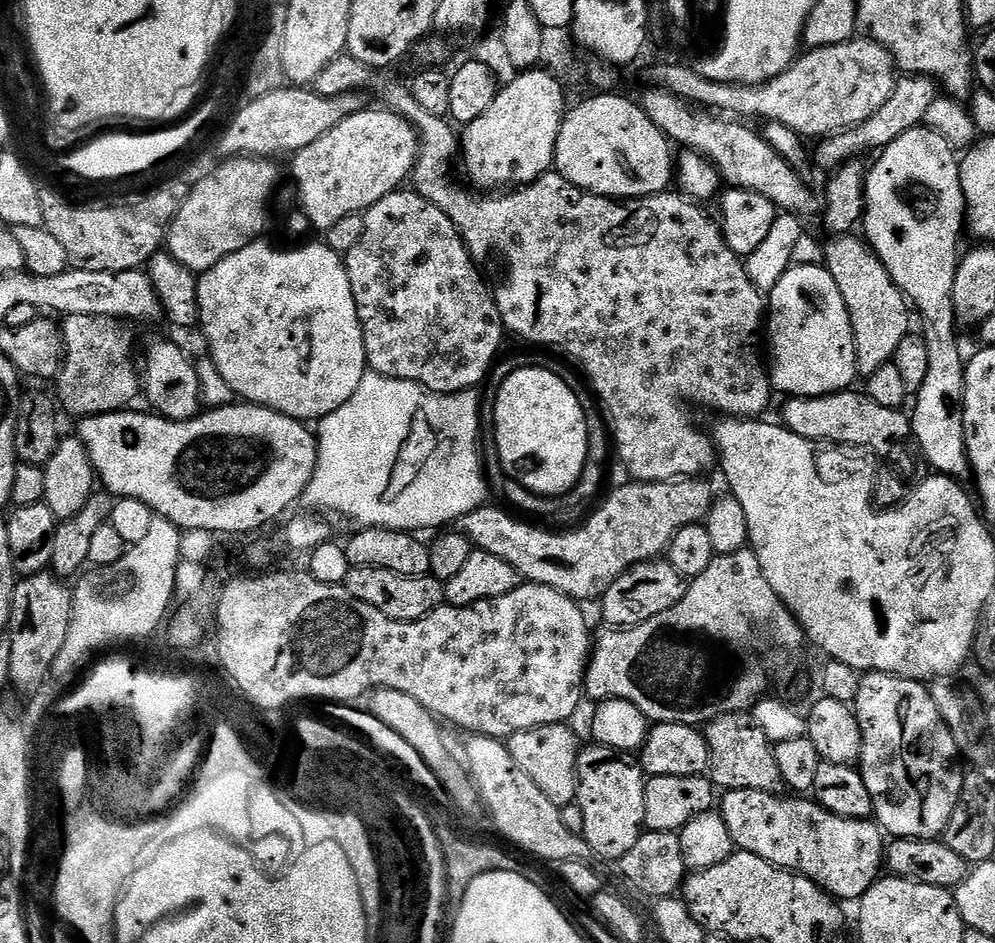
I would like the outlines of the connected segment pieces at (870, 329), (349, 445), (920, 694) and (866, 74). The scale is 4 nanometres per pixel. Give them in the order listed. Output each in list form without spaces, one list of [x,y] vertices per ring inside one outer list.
[[[852,234],[837,235],[840,236],[837,240],[825,246],[822,264],[841,290],[846,310],[849,311],[850,326],[853,328],[856,367],[861,373],[867,374],[895,357],[898,342],[910,330],[910,304],[871,247],[859,235],[848,235]]]
[[[365,374],[361,378],[358,390],[340,408],[329,413],[319,421],[318,443],[316,445],[315,467],[311,471],[307,484],[303,488],[303,499],[313,504],[316,510],[325,513],[337,512],[340,516],[349,516],[357,520],[357,525],[394,528],[399,532],[419,533],[419,528],[436,528],[446,526],[450,520],[462,518],[465,513],[481,507],[485,503],[484,495],[488,492],[488,484],[484,481],[484,472],[480,469],[480,452],[476,449],[476,431],[480,428],[480,408],[476,405],[477,393],[472,390],[462,392],[429,392],[428,389],[410,382],[409,380],[396,380],[392,376],[377,376]]]
[[[868,670],[857,679],[856,694],[854,697],[854,711],[858,718],[858,726],[862,730],[862,750],[858,761],[858,771],[860,777],[866,782],[866,790],[870,790],[872,799],[872,810],[874,819],[881,829],[889,837],[909,836],[919,840],[931,840],[939,837],[944,830],[944,824],[948,821],[949,814],[952,813],[952,805],[956,803],[956,794],[958,791],[958,772],[956,776],[956,756],[958,749],[946,722],[942,722],[942,714],[938,714],[938,706],[934,706],[934,698],[931,691],[923,688],[921,681],[907,676],[895,676],[893,672],[875,672]]]
[[[849,38],[838,42],[837,44],[825,43],[824,48],[816,48],[813,52],[808,52],[805,54],[797,55],[796,59],[792,61],[783,71],[780,71],[776,75],[770,77],[768,80],[765,80],[761,84],[734,84],[734,83],[722,83],[718,80],[707,79],[706,77],[698,74],[696,70],[691,66],[686,64],[654,64],[649,58],[649,53],[641,53],[639,60],[637,61],[636,68],[639,69],[648,80],[648,84],[653,87],[664,87],[668,92],[674,93],[675,96],[681,96],[684,100],[687,100],[689,103],[695,103],[704,108],[709,108],[712,110],[720,111],[724,114],[729,114],[738,118],[748,118],[744,116],[761,116],[761,121],[764,122],[775,122],[777,124],[785,124],[790,126],[793,130],[800,133],[801,136],[805,138],[811,138],[811,136],[816,136],[815,138],[823,137],[824,135],[843,130],[845,128],[851,127],[854,124],[858,124],[871,113],[875,108],[880,106],[882,102],[886,102],[886,98],[892,92],[892,88],[896,84],[898,79],[897,69],[894,67],[894,61],[892,56],[884,47],[878,43],[878,41],[871,38],[863,38],[864,40],[856,40],[857,38]]]

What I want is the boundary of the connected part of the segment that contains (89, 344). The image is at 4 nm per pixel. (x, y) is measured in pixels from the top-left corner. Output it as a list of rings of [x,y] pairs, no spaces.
[[[68,314],[63,317],[62,320],[62,359],[59,361],[58,369],[60,368],[60,373],[56,376],[56,392],[55,395],[58,397],[60,395],[59,403],[62,405],[64,403],[64,408],[68,412],[73,412],[76,418],[83,418],[86,416],[96,416],[99,412],[112,412],[115,410],[120,410],[125,407],[124,404],[132,395],[137,395],[138,392],[138,364],[134,359],[132,361],[132,336],[123,328],[123,323],[117,322],[112,318],[105,318],[102,316],[89,316],[87,314]]]

